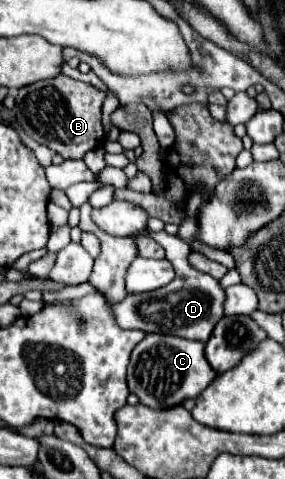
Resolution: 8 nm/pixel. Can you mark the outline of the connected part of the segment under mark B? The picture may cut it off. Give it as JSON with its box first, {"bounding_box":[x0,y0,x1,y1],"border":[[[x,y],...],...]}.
{"bounding_box":[16,75,106,159],"border":[[[58,75],[54,79],[44,79],[32,85],[26,85],[16,95],[16,121],[20,127],[38,143],[50,147],[54,153],[60,153],[64,159],[82,159],[88,151],[100,147],[106,139],[102,125],[102,101],[106,93]]]}

